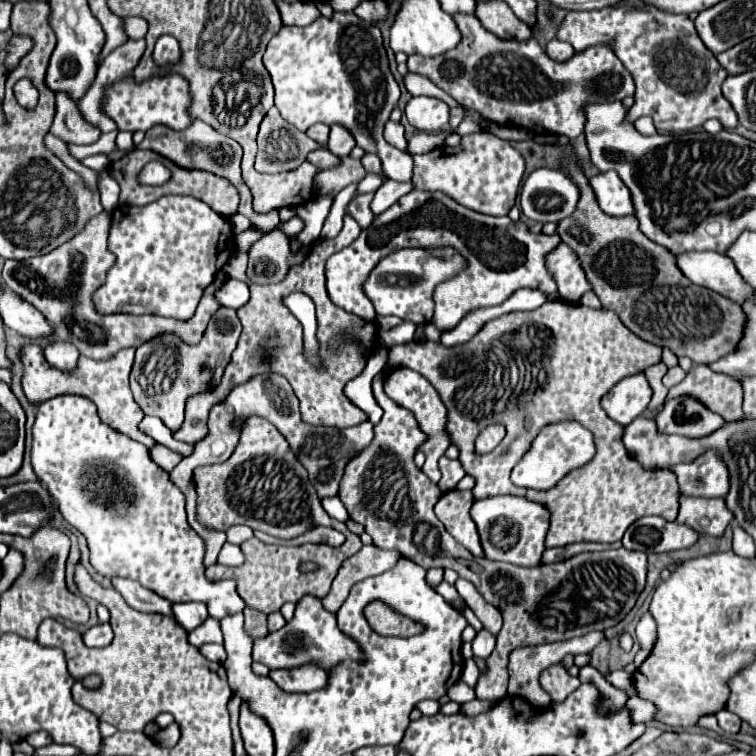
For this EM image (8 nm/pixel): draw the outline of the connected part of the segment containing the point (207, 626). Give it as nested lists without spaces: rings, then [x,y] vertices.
[[[208,617],[202,627],[194,629],[194,631],[188,635],[188,641],[190,641],[192,645],[196,645],[196,647],[200,647],[200,645],[204,645],[204,643],[222,643],[220,621]]]

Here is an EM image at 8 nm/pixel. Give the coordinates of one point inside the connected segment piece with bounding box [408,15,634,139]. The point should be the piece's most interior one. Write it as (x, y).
(542, 95)

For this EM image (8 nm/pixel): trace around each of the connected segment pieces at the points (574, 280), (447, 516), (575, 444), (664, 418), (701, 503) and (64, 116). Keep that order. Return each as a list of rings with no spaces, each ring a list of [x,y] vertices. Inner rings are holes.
[[[560,243],[554,251],[550,251],[550,255],[546,255],[546,267],[550,267],[550,275],[554,275],[562,299],[578,301],[592,289],[582,271],[582,265],[578,263],[578,255],[574,255],[574,251],[570,251],[570,247],[566,247],[564,243]]]
[[[452,489],[438,499],[434,513],[460,545],[464,545],[472,555],[482,557],[482,545],[478,539],[476,523],[470,517],[470,507],[474,505],[474,501],[476,499],[472,491],[466,491],[464,497],[464,491]]]
[[[562,421],[546,425],[540,435],[534,439],[532,449],[522,457],[522,461],[512,469],[512,483],[520,487],[532,489],[550,489],[554,487],[568,471],[584,465],[594,455],[594,441],[592,433],[584,429],[576,421]]]
[[[668,399],[658,411],[658,431],[688,437],[704,437],[722,427],[722,417],[706,411],[698,399]]]
[[[680,497],[678,523],[688,525],[698,533],[704,533],[710,537],[722,537],[732,519],[734,517],[726,509],[724,499]]]
[[[60,91],[56,93],[56,117],[50,133],[68,143],[90,145],[98,141],[102,131],[98,131],[98,127],[90,127],[90,123],[86,123],[78,111],[78,101],[72,101],[66,93]]]

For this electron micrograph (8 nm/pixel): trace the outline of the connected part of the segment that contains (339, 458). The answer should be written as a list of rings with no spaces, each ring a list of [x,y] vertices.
[[[266,373],[266,375],[258,375],[254,379],[250,379],[248,383],[244,385],[238,385],[222,403],[218,403],[216,407],[212,407],[210,411],[210,433],[206,439],[198,441],[194,445],[194,451],[192,455],[184,457],[168,447],[158,447],[158,453],[156,453],[156,461],[158,465],[164,469],[164,471],[172,471],[170,477],[172,481],[176,483],[176,487],[182,491],[186,500],[186,513],[188,523],[192,525],[192,529],[202,537],[204,541],[204,547],[206,547],[206,553],[204,553],[204,565],[210,567],[216,563],[216,557],[226,541],[226,535],[220,533],[220,531],[210,531],[206,527],[202,527],[198,521],[196,521],[196,499],[197,493],[193,482],[193,471],[200,465],[214,465],[214,463],[224,463],[232,451],[236,449],[238,445],[238,439],[240,439],[240,433],[242,433],[242,425],[248,417],[252,415],[258,415],[262,419],[268,419],[282,435],[284,439],[288,441],[290,449],[294,451],[294,455],[298,457],[298,461],[304,465],[304,469],[308,471],[310,475],[310,481],[314,483],[316,491],[318,491],[318,497],[320,499],[326,499],[330,495],[338,495],[338,485],[342,481],[342,473],[346,471],[346,465],[350,463],[350,459],[354,459],[354,455],[360,455],[374,439],[374,425],[370,421],[366,423],[360,423],[356,427],[348,427],[348,429],[336,429],[336,427],[314,427],[314,425],[308,425],[302,421],[300,417],[300,409],[298,409],[298,397],[294,395],[290,383],[276,375],[276,373]]]

